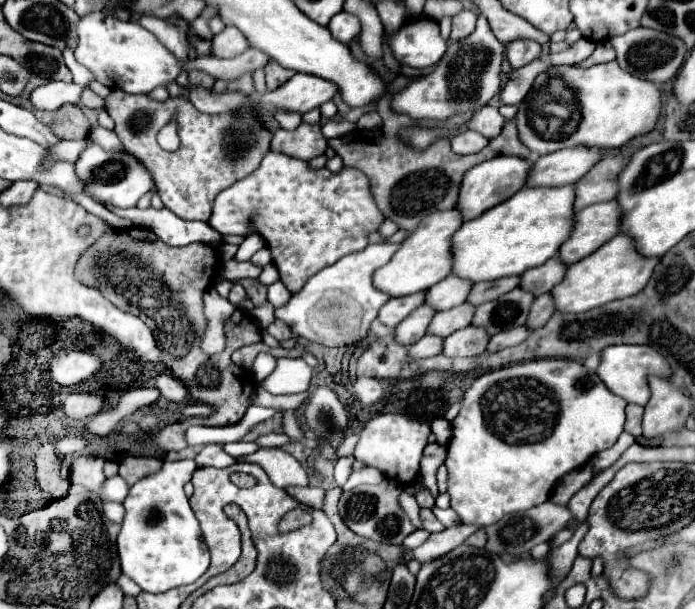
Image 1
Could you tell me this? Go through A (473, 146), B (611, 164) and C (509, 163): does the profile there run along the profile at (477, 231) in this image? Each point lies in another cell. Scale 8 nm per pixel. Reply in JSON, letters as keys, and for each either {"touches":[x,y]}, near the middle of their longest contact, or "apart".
{"A":"apart","B":{"touches":[574,197]},"C":{"touches":[496,204]}}

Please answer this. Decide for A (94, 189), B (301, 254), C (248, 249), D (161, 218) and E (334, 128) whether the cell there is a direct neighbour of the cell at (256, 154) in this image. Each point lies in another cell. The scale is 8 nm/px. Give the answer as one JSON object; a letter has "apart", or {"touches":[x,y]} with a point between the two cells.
{"A":{"touches":[143,165]},"B":{"touches":[233,184]},"C":"apart","D":{"touches":[182,217]},"E":"apart"}

